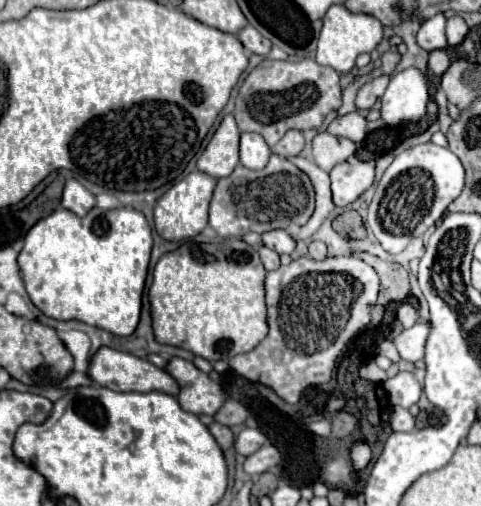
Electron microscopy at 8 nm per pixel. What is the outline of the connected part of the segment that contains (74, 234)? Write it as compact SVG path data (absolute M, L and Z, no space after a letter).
M94 207L86 217L58 209L26 233L18 265L30 301L44 315L58 321L76 319L128 337L140 323L150 249L152 229L136 209L120 207L104 213Z

